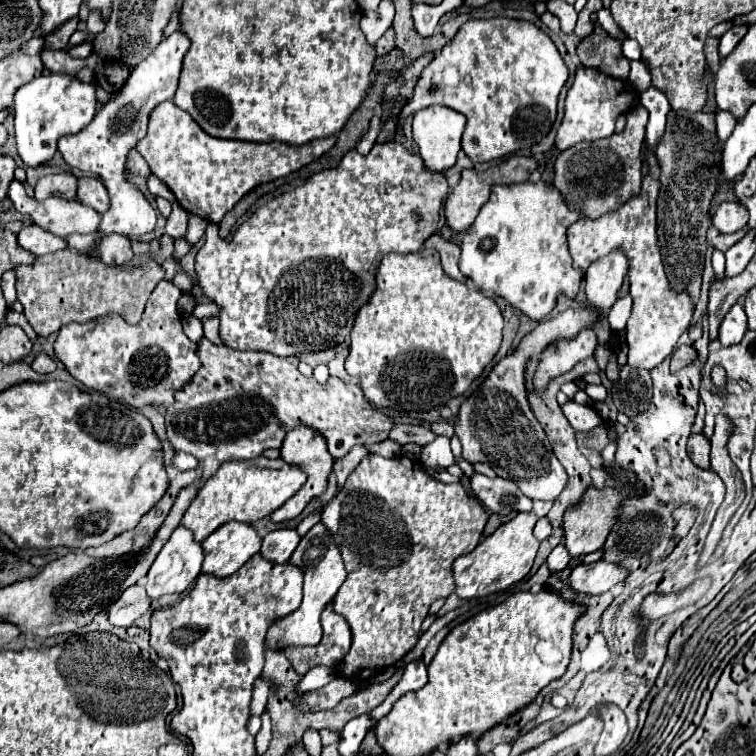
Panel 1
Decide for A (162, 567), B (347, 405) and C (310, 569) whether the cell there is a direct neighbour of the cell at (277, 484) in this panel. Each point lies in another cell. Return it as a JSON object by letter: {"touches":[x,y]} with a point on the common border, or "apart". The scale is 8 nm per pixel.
{"A":{"touches":[192,533]},"B":{"touches":[241,460]},"C":"apart"}

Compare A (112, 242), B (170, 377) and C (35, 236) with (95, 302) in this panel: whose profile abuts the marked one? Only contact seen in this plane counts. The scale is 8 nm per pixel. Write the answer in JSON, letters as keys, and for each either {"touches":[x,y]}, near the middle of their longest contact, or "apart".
{"A":{"touches":[110,265]},"B":{"touches":[115,314]},"C":{"touches":[53,252]}}

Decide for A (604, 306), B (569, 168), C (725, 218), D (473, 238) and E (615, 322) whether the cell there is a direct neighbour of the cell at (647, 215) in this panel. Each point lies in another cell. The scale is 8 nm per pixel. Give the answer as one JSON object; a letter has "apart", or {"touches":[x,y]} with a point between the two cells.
{"A":{"touches":[609,252]},"B":{"touches":[618,207]},"C":"apart","D":{"touches":[568,247]},"E":{"touches":[630,312]}}

